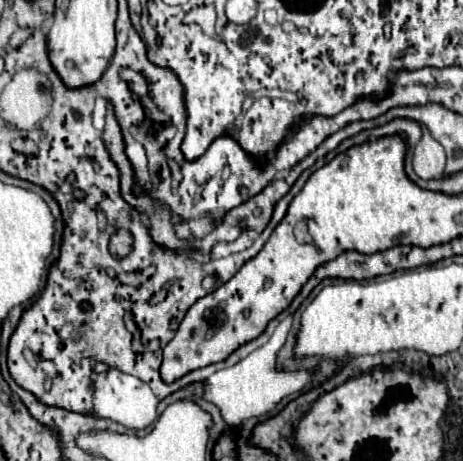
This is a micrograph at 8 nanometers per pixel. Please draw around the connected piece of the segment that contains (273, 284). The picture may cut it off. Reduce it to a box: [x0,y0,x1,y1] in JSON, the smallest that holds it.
[160,135,422,383]

